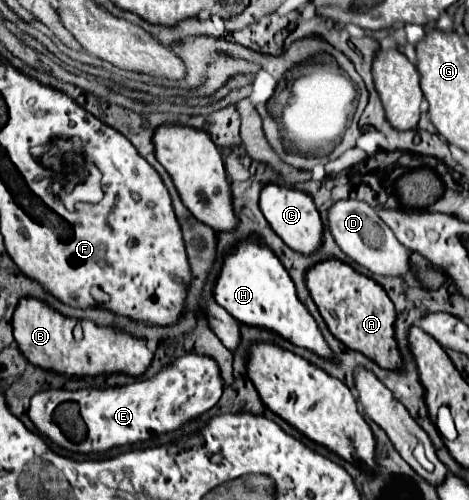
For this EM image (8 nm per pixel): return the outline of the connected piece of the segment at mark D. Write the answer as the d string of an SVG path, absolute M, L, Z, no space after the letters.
M360 200L336 202L328 212L328 226L340 250L356 264L364 266L368 272L380 274L380 276L396 276L396 278L404 278L410 272L408 248L404 248L396 240L394 232L382 222L378 212L366 202L360 202Z

